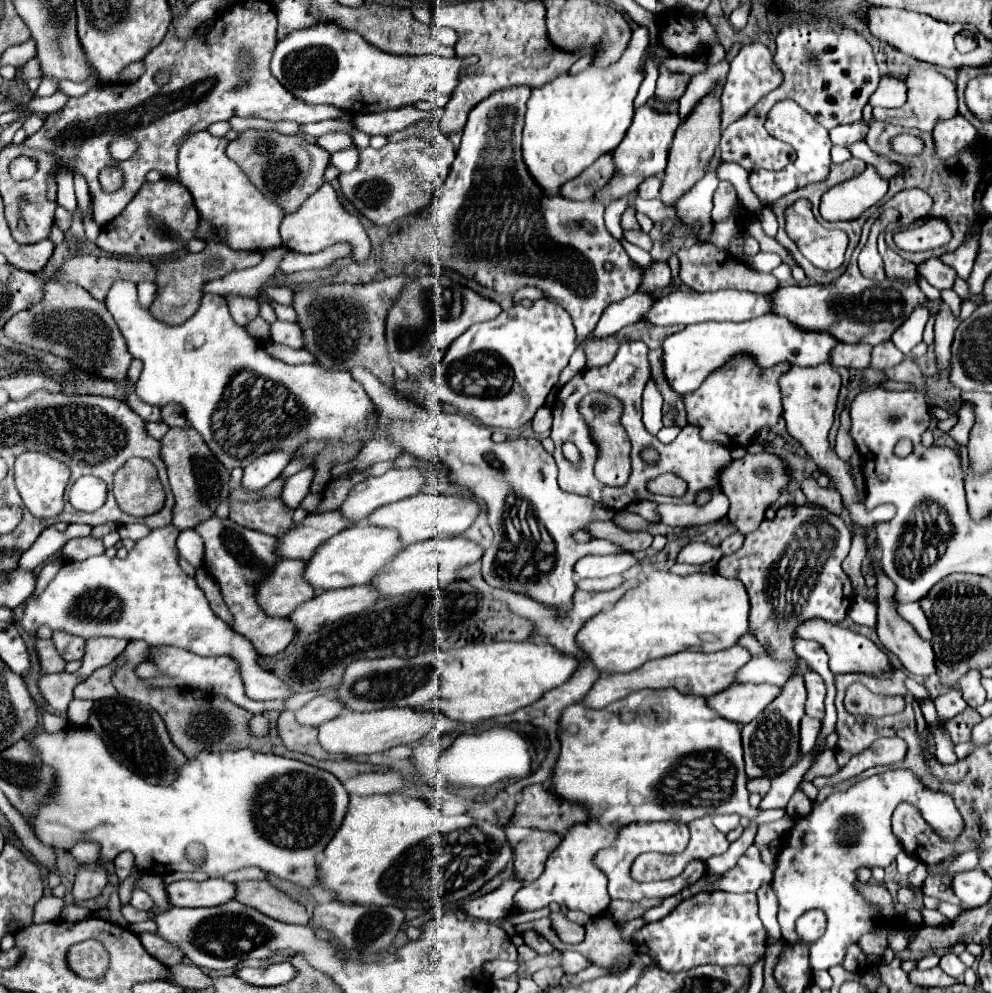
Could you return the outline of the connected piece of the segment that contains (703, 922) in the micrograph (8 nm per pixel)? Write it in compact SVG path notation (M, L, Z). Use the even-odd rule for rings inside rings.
M699 892L699 896L691 896L683 900L671 916L665 916L659 922L651 922L635 932L635 948L653 956L659 968L667 972L681 972L701 964L717 964L717 966L737 966L737 964L755 964L759 956L765 952L767 932L757 916L757 898L755 894L731 894L731 892Z

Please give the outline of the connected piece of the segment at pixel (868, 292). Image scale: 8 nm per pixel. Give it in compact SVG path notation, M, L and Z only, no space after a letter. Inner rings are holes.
M875 214L869 216L867 222L863 224L861 242L855 248L851 262L849 262L843 276L839 276L833 284L827 284L827 286L821 286L821 284L815 284L815 286L783 286L783 288L775 290L773 294L769 294L771 304L775 304L775 308L771 308L771 314L779 314L779 316L791 320L797 328L803 328L805 332L809 332L809 330L811 332L831 332L831 336L837 336L837 340L845 342L845 344L863 342L863 344L877 346L879 342L891 338L893 330L905 322L905 318L909 316L909 312L917 304L925 304L931 312L937 312L941 302L929 302L925 298L925 294L919 290L919 286L913 284L917 266L913 262L905 260L903 256L899 256L895 250L891 250L883 238L879 238L879 252L881 252L881 258L885 264L885 272L889 274L889 268L893 268L895 278L911 280L911 284L897 284L891 280L877 282L877 280L865 278L859 272L857 256L859 256L859 250L863 248L865 240L867 240L869 224L873 222L873 218L875 218ZM837 300L839 300L839 314L837 314Z

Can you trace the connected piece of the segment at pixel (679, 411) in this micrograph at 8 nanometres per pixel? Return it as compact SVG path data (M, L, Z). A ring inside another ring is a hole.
M661 368L657 372L651 372L651 380L657 384L657 388L659 388L661 396L663 396L663 424L665 426L671 426L671 424L685 426L687 422L685 422L685 406L683 406L683 400L681 400L679 394L675 394L669 388L669 384L667 384Z

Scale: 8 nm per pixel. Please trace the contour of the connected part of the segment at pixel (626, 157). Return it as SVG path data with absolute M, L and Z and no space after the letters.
M643 106L635 112L631 128L627 130L627 136L623 138L623 142L613 150L613 160L615 160L615 176L609 180L607 188L599 190L593 198L609 204L613 200L619 200L623 196L627 196L629 192L635 192L635 188L647 178L647 176L655 176L659 172L665 170L667 164L667 152L671 146L671 140L675 136L675 130L679 128L681 120L677 114L657 114L655 110L651 110L649 106Z

